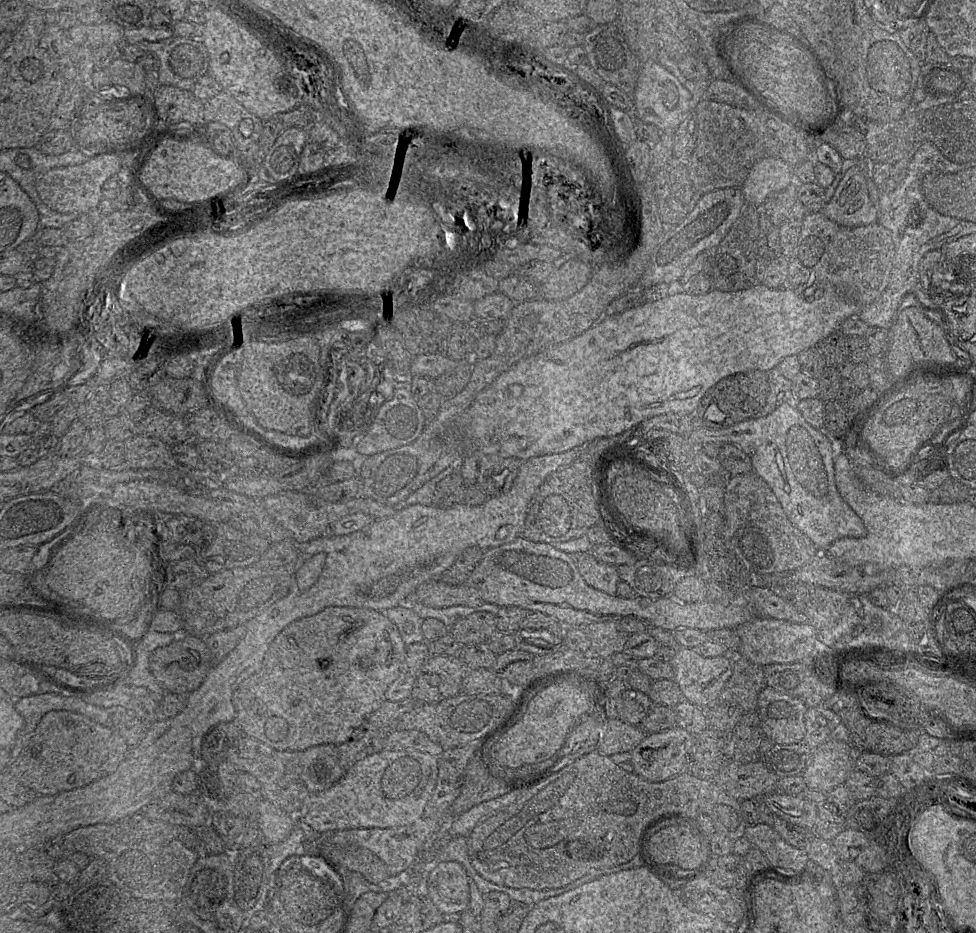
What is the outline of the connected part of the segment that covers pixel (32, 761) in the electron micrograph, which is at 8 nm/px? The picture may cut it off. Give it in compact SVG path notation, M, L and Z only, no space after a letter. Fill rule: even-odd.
M53 710L47 712L38 723L37 727L28 735L22 735L21 731L17 736L17 740L11 750L11 760L6 771L8 771L12 776L14 776L23 785L30 788L38 795L53 795L64 790L68 790L74 787L85 785L103 775L113 772L120 762L123 760L129 747L125 739L112 727L99 724L98 722L92 720L91 718L72 711L67 710Z

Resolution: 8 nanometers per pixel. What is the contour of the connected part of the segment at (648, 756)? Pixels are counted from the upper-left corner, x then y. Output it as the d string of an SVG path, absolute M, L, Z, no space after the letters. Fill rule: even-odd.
M678 726L647 734L631 751L633 772L651 783L661 783L686 770L694 736Z

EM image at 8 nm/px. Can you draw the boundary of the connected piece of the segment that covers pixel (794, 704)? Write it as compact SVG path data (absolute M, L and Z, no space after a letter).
M766 686L758 696L757 713L764 733L774 745L801 743L806 735L807 705Z

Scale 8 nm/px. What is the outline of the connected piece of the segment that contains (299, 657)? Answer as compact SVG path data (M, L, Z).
M327 607L314 616L304 617L286 626L270 644L260 669L242 681L232 694L232 704L236 712L235 722L243 735L258 740L277 751L303 751L313 746L332 744L340 746L358 733L366 718L386 701L388 687L399 677L406 655L406 645L397 626L383 612L368 608Z

